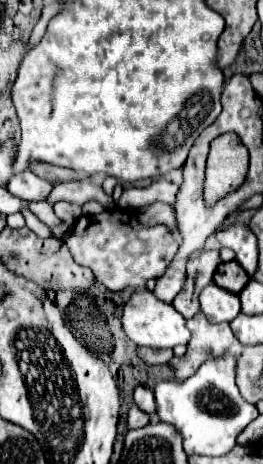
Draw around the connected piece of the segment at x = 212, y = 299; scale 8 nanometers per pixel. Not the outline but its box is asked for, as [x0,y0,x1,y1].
[200,283,240,323]

